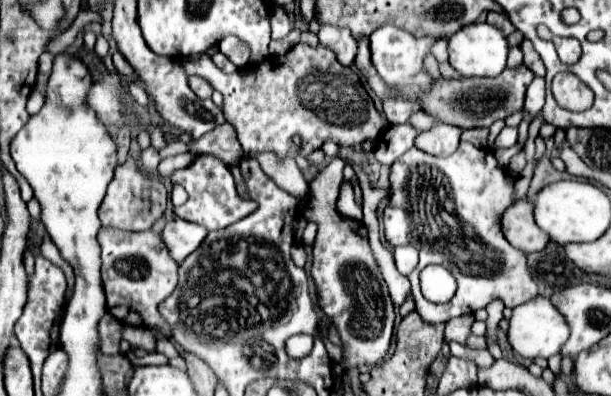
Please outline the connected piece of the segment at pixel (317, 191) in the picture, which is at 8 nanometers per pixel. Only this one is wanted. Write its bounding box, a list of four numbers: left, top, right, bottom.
[303,159,393,371]

